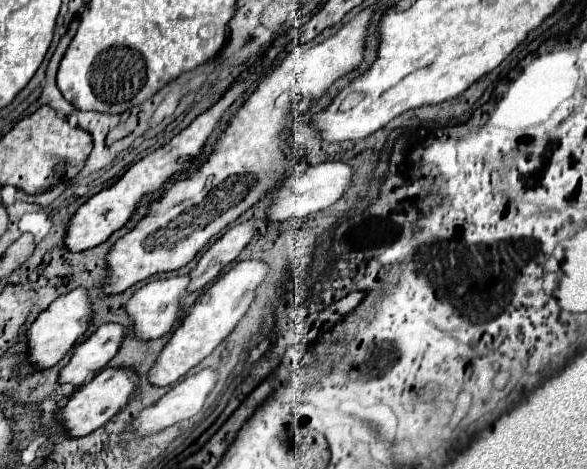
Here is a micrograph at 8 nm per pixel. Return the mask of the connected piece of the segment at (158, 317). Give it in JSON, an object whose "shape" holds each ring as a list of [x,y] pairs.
{"shape":[[[172,275],[166,279],[150,281],[144,287],[140,287],[140,291],[136,291],[136,295],[132,295],[126,311],[132,317],[138,339],[142,339],[142,341],[158,339],[174,327],[174,323],[182,317],[182,299],[186,297],[188,285],[190,285],[190,275]]]}

